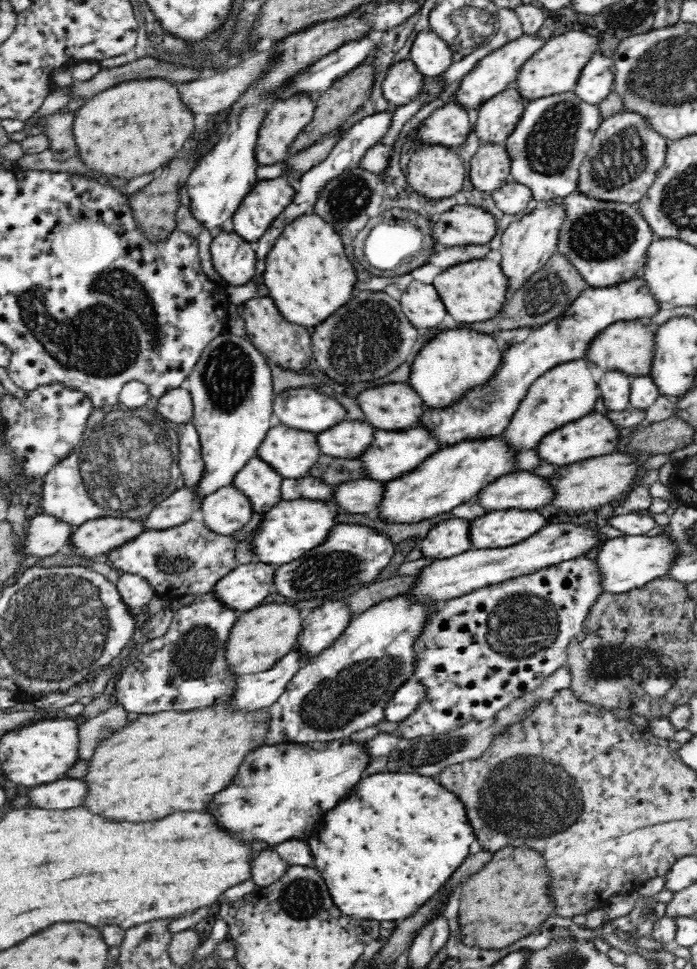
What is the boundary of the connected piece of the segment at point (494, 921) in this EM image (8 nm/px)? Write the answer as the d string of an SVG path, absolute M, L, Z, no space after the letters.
M510 845L497 850L490 866L462 886L458 900L464 943L492 950L502 950L532 934L556 910L553 878L546 867L546 857L526 845Z

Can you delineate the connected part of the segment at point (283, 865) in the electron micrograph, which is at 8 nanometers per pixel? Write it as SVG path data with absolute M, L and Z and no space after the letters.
M262 847L260 856L254 858L253 878L257 887L266 887L276 884L288 870L289 864L273 847Z

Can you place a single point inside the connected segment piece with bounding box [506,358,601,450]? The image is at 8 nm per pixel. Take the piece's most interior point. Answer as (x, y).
(567, 392)

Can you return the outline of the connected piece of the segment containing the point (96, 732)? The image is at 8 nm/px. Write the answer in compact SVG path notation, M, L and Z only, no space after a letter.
M114 702L114 705L100 711L98 716L84 719L79 724L80 758L90 760L96 754L96 748L104 740L122 732L126 726L128 726L128 711L118 702Z

